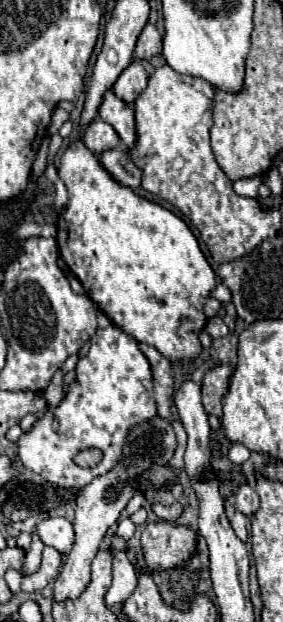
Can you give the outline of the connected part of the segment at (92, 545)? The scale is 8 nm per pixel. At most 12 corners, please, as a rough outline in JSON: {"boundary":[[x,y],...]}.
{"boundary":[[164,418],[132,428],[120,464],[80,490],[54,600],[76,598],[106,530],[150,464],[168,464]]}

